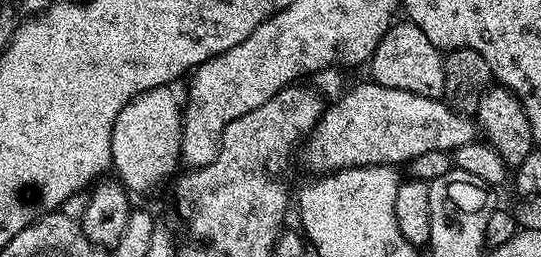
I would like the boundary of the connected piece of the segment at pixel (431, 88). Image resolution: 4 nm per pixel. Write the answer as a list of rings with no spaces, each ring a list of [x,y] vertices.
[[[405,19],[402,22],[402,25],[394,23],[389,26],[379,47],[373,52],[372,80],[388,89],[411,91],[415,95],[434,99],[444,98],[445,63],[442,50],[435,48],[431,39],[427,39],[427,35],[423,35],[423,31],[419,31],[419,27],[415,27],[412,21]]]

